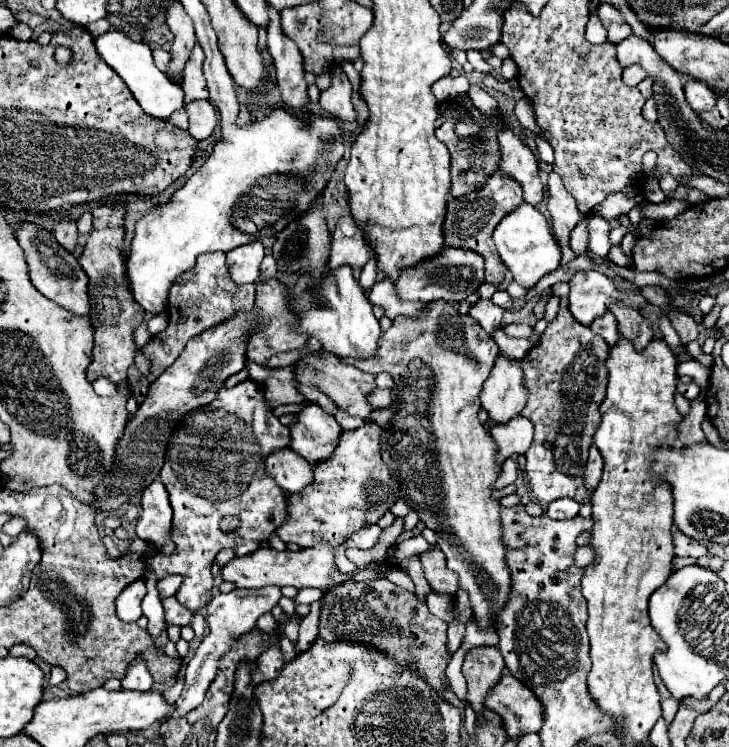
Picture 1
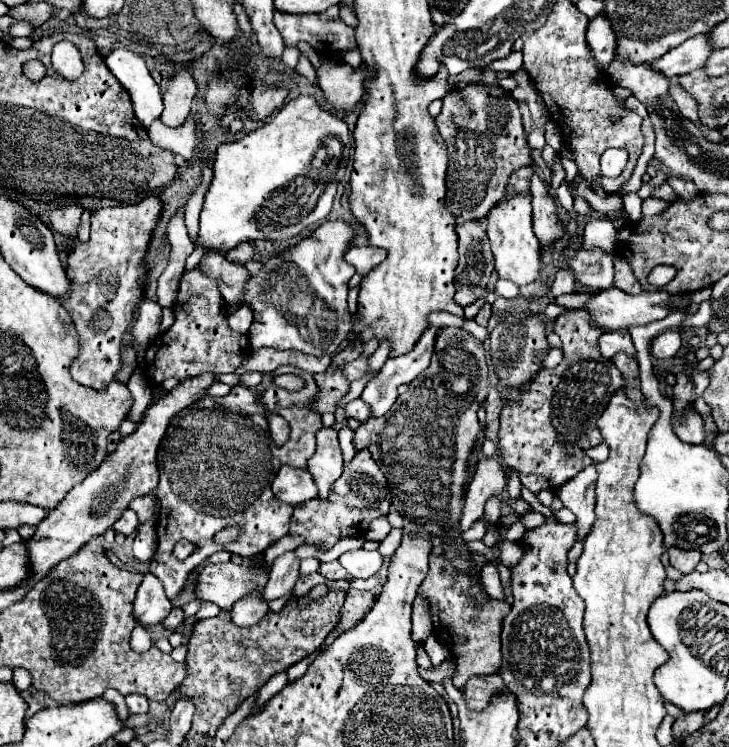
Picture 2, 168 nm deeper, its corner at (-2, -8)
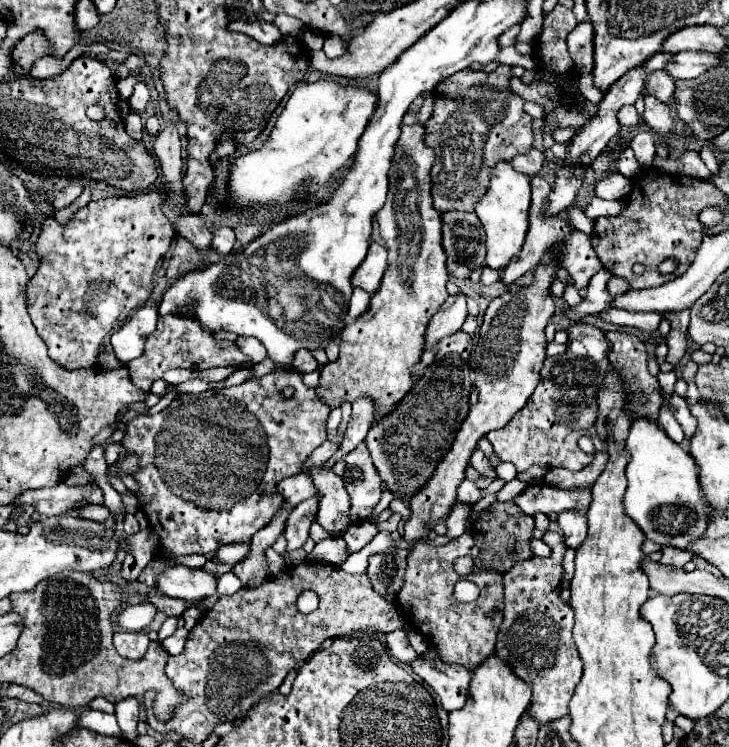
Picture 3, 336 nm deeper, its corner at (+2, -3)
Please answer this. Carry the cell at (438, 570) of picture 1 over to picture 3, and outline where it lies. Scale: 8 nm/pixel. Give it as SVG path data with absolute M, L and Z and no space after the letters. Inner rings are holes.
M462 534L446 546L432 546L424 542L416 544L414 550L408 554L408 568L404 574L404 586L398 592L398 602L404 610L404 618L424 636L430 636L428 642L438 648L446 664L462 664L464 668L474 670L490 654L494 654L496 634L502 624L504 586L502 574L498 570L490 570L484 566L478 566L478 570L470 572L468 576L456 574L452 565L456 558L462 556L470 556L474 558L474 562L480 558L480 548L476 546L470 534ZM462 578L482 588L476 602L462 604L454 598L454 584Z

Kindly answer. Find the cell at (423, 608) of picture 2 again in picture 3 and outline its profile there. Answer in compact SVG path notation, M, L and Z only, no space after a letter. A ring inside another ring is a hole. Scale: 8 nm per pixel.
M406 622L400 630L386 634L386 646L388 646L390 654L392 654L398 662L402 662L402 664L412 664L416 658L420 658L420 656L414 652L414 648L410 646L407 637L407 633L413 629L413 626Z

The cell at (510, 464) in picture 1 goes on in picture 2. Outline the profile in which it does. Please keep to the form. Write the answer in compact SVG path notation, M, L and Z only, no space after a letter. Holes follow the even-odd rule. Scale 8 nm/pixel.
M491 497L485 504L484 519L487 527L490 528L489 524L496 524L501 517L501 501L498 497Z

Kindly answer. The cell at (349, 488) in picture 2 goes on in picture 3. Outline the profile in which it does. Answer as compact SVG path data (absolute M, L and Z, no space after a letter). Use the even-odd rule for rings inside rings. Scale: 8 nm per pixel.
M364 444L356 446L348 456L344 456L346 472L342 476L346 492L350 494L350 522L362 522L372 514L382 494L382 480L370 460Z

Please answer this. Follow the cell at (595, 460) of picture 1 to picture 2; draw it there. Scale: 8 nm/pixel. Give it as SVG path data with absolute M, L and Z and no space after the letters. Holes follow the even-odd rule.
M588 465L584 471L580 471L576 477L568 479L560 491L554 495L564 503L566 509L570 509L576 515L576 533L578 541L582 541L588 531L592 531L594 523L594 483L596 483L596 467Z

